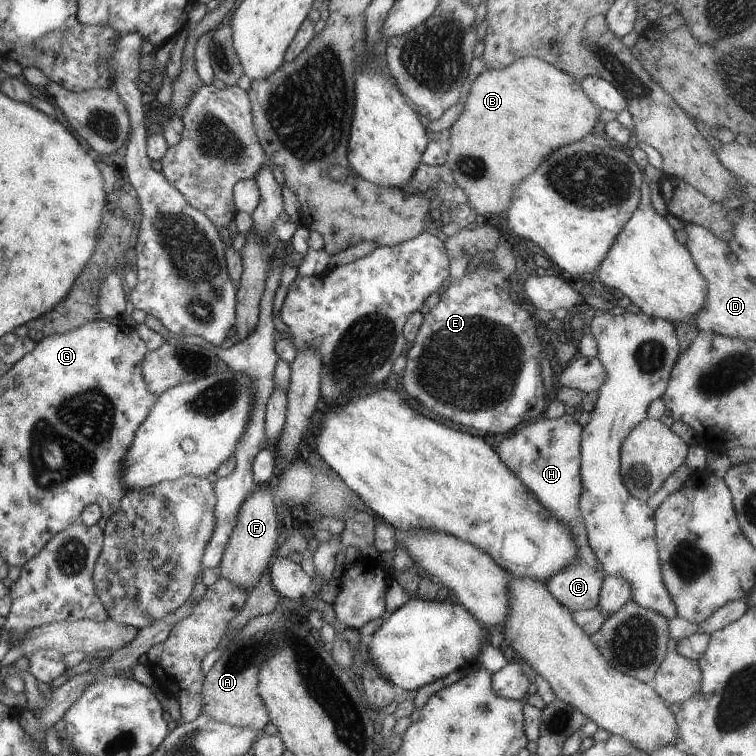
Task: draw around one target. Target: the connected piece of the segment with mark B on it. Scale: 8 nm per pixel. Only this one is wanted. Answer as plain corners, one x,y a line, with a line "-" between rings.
527,56
519,58
516,62
501,69
485,68
485,70
473,80
469,92
467,92
467,98
465,98
465,102
463,102
461,114
457,116
457,120
451,124
451,127
443,133
443,140
447,147
446,162
443,166
451,172
455,186
465,193
467,197
467,208
470,208
475,214
485,218
490,217
492,214
497,215
504,212
509,207
512,191
516,184
532,171
535,171
536,167
543,161
543,158
547,157
547,154
550,154
553,150
567,145
568,143
584,140
584,136
587,133
595,131
594,126
597,122
599,110
601,109
593,105
582,94
579,82
575,82
570,75
564,74
562,71
557,70
557,67
549,65
539,58

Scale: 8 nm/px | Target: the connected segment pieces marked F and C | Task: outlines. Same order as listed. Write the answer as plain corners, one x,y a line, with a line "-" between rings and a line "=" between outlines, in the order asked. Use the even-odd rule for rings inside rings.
259,483
242,500
224,554
218,563
218,577
229,580
245,589
246,592
249,592
261,579
261,572
267,569
269,557
277,548
276,542
279,536
277,524
280,516
277,511
278,507
273,504
274,496
269,489
270,483
=
577,560
556,571
546,579
548,592
571,613
595,609
606,573
600,563
585,564

